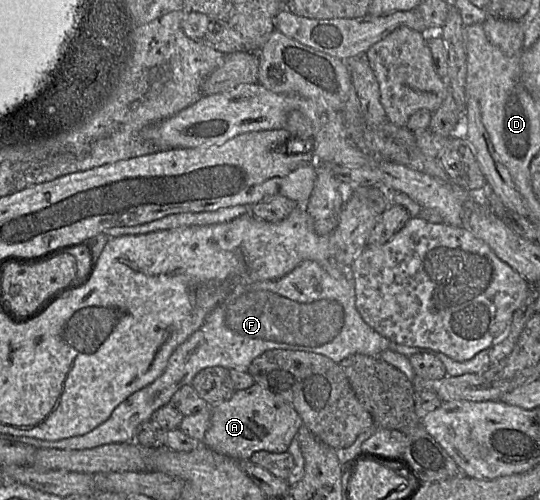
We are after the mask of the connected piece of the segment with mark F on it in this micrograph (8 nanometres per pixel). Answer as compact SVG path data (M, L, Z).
M303 261L300 263L296 268L294 268L291 272L283 276L282 278L279 278L277 280L272 280L272 281L261 281L261 282L254 282L251 284L245 284L245 285L240 285L236 288L234 288L212 311L209 313L209 315L206 317L204 323L202 326L195 331L184 343L179 345L176 350L172 353L172 355L169 358L168 364L164 372L159 376L154 382L149 384L148 386L136 391L132 395L130 395L127 399L125 399L123 402L121 402L112 412L110 417L97 426L95 429L90 431L87 434L81 435L81 436L75 436L71 438L66 438L58 441L45 441L45 440L40 440L36 438L31 438L31 437L24 437L20 436L20 439L17 439L17 443L24 443L31 445L35 447L37 450L39 449L58 449L58 450L86 450L86 449L93 449L96 447L100 447L103 445L108 445L108 444L120 444L120 443L129 443L129 442L135 442L135 433L136 429L140 424L143 422L149 421L152 414L159 409L160 407L167 405L172 396L184 385L190 385L193 378L203 369L208 368L208 367L213 367L213 366L221 366L225 367L227 369L235 369L240 372L248 372L249 366L252 363L252 361L259 357L261 354L268 350L273 350L273 349L284 349L284 350L295 350L295 351L306 351L306 352L314 352L317 354L321 354L326 356L327 358L333 360L336 363L340 363L342 360L347 358L348 356L351 356L353 354L361 353L367 356L371 357L379 357L380 354L385 351L385 350L392 350L395 352L398 352L400 354L403 354L406 356L408 359L411 355L413 354L419 354L419 353L428 353L431 354L435 357L437 357L445 366L447 376L461 376L464 374L477 374L477 373L482 373L485 371L489 366L490 366L490 359L489 359L489 349L483 350L479 352L477 355L475 355L472 359L464 361L464 362L458 362L456 360L451 359L447 355L429 349L429 348L419 348L419 347L410 347L402 344L397 344L381 334L379 334L377 331L375 331L371 326L369 326L361 317L360 313L358 312L356 308L356 295L355 295L355 287L354 283L350 277L350 274L347 271L347 274L349 276L343 276L342 278L334 278L332 277L319 263L314 262L314 261Z

